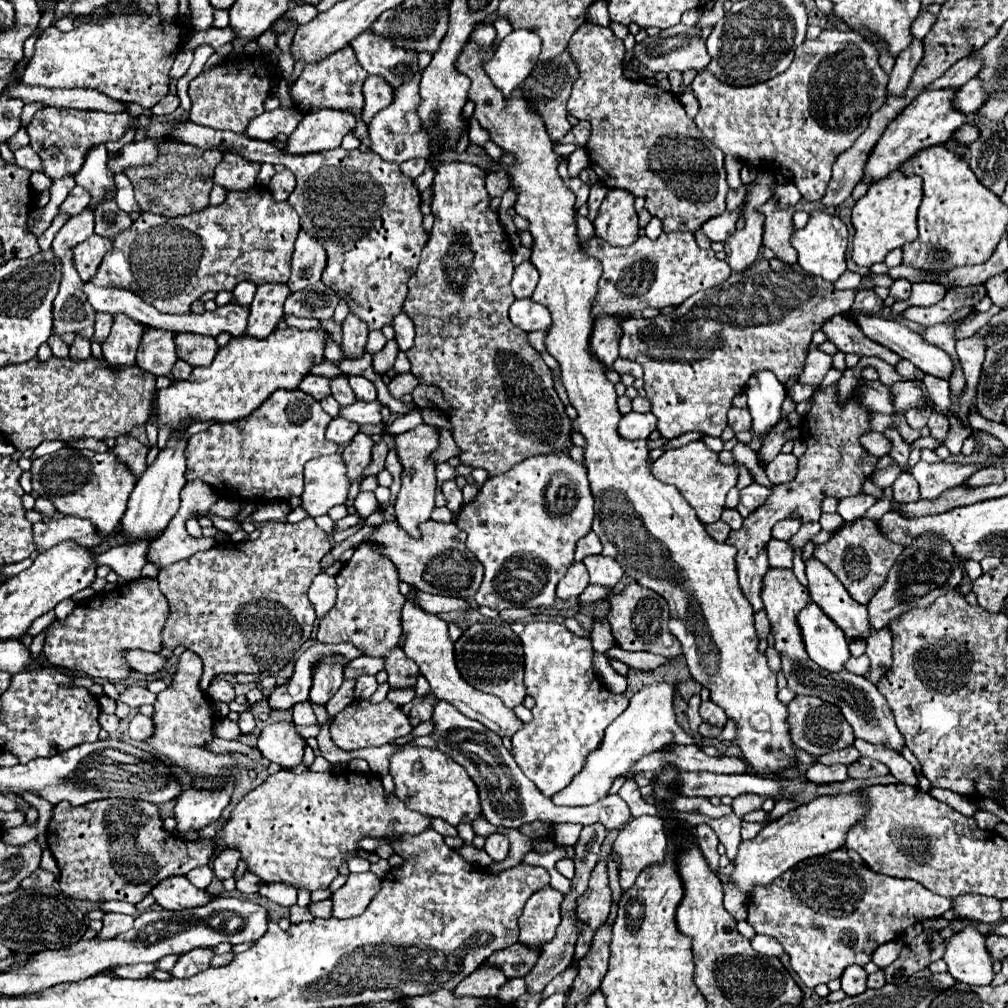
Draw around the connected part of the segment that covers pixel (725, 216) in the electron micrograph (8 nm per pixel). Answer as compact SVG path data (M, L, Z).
M743 204L735 210L725 210L721 216L715 216L711 220L707 220L707 224L703 224L705 234L713 240L713 242L725 242L733 232L735 232L735 222L739 220L743 210Z

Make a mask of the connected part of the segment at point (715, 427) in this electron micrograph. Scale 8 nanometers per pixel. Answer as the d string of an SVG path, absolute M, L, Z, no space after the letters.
M777 258L775 260L759 260L759 262L753 264L751 270L747 270L747 272L733 272L723 284L719 284L715 288L709 288L707 292L697 292L695 296L691 296L691 300L687 300L687 304L681 304L671 314L659 314L659 316L647 318L647 320L645 318L623 320L623 324L621 324L623 336L621 336L621 344L619 344L621 358L635 360L637 364L643 366L643 370L645 370L643 378L647 382L647 400L651 402L651 412L659 418L657 430L661 432L663 438L667 438L667 440L679 438L681 434L693 432L693 430L703 430L709 436L721 436L721 432L727 426L727 408L731 408L731 400L737 394L743 392L747 380L755 372L761 372L761 370L771 370L781 384L785 384L789 378L799 378L801 372L803 372L803 366L805 366L805 358L807 358L807 350L809 350L813 332L821 330L821 326L829 318L833 318L835 314L851 310L855 294L857 294L857 290L837 290L833 282L825 282L825 286L823 286L823 280L819 280L819 276L811 276L809 272L803 272L803 268L799 268L799 264L785 264L785 262L777 260Z

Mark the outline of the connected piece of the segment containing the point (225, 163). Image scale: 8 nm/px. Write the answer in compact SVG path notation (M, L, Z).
M225 152L223 160L215 168L213 182L225 190L247 190L249 186L255 186L259 168L261 164L249 162L235 152Z

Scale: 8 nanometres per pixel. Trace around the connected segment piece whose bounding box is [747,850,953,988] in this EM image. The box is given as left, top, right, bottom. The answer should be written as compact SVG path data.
M835 850L831 854L799 862L797 866L789 868L783 876L767 884L767 888L753 888L747 906L747 922L755 928L755 932L767 934L781 942L791 958L791 968L797 972L801 982L807 988L815 988L817 984L827 984L835 978L841 978L843 970L851 964L865 966L871 960L871 954L877 946L889 940L897 940L905 932L905 928L915 922L923 922L933 916L943 916L947 910L953 908L953 900L935 896L919 882L889 878L879 872L873 872L867 866L853 862L845 850Z

